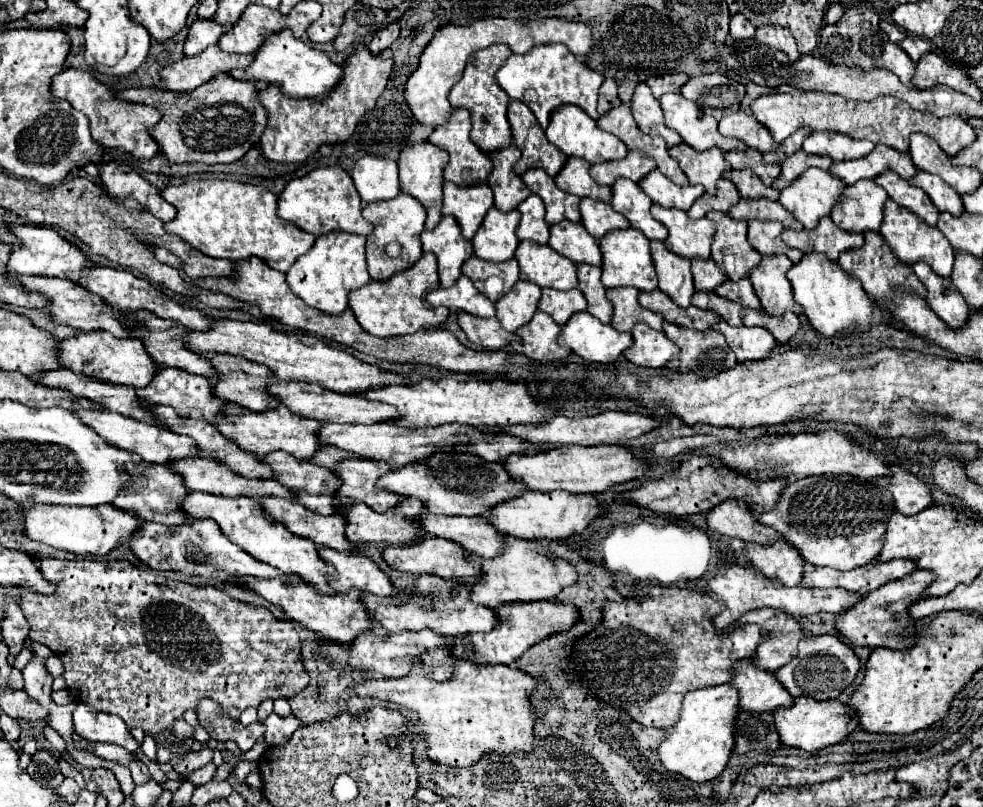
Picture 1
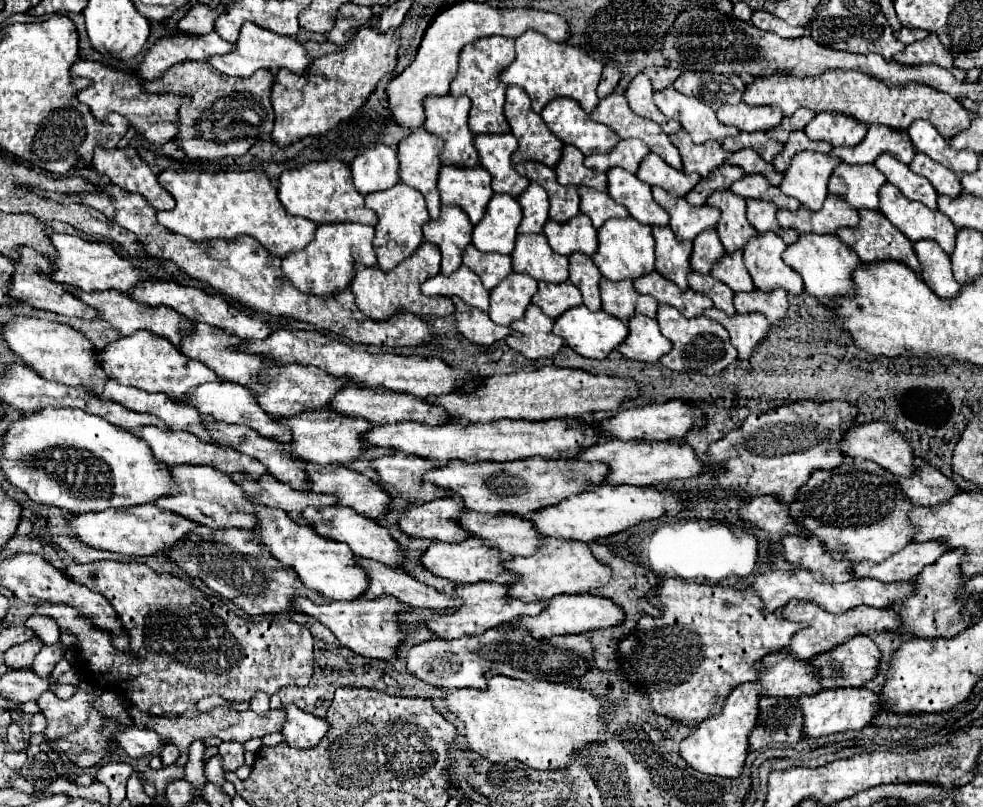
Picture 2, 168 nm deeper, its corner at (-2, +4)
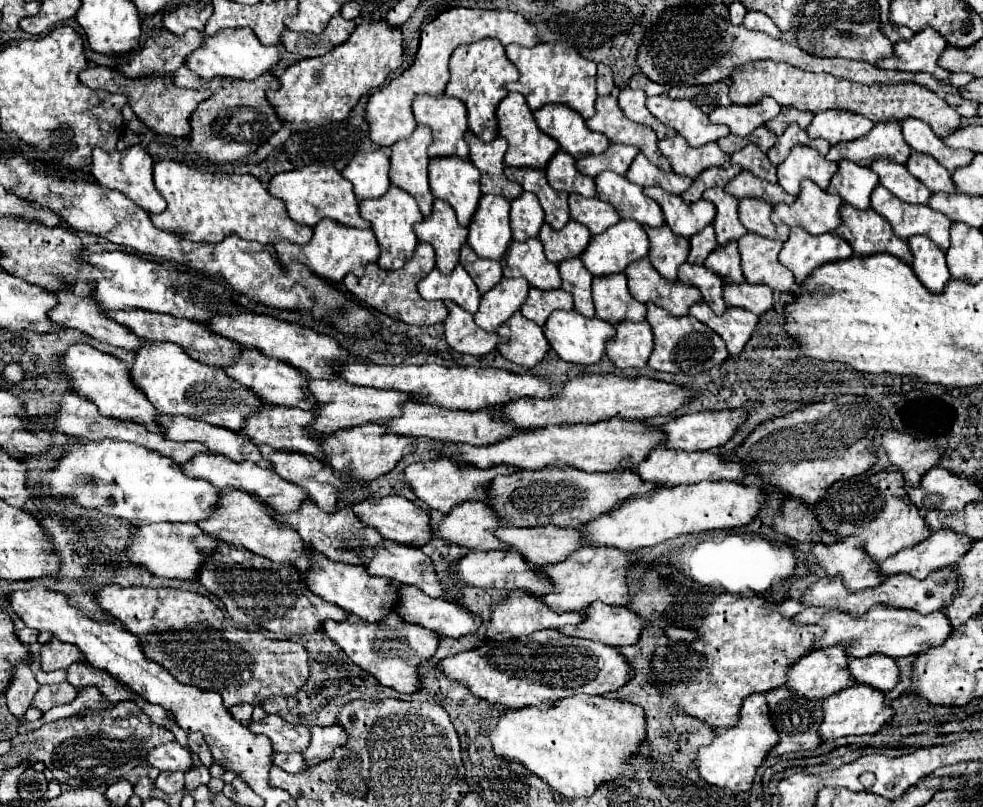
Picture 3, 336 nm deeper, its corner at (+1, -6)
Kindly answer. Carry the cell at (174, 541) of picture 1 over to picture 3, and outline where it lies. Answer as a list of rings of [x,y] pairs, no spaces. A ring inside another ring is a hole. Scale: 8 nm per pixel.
[[[219,542],[199,572],[199,582],[215,596],[219,596],[229,616],[243,626],[259,626],[269,632],[305,636],[321,630],[325,620],[343,622],[347,612],[321,596],[307,590],[303,574],[287,564],[275,564],[263,556],[249,554],[239,546]]]

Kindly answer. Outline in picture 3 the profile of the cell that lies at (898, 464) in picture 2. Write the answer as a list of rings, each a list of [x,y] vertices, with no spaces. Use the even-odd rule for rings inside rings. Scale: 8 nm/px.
[[[887,430],[883,434],[883,448],[889,456],[889,462],[901,468],[907,486],[919,486],[921,478],[941,458],[935,442],[919,440],[899,430]]]

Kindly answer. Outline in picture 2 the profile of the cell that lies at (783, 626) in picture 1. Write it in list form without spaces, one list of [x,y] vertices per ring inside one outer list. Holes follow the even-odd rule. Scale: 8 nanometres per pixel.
[[[790,600],[784,608],[782,608],[782,616],[790,622],[800,622],[800,624],[808,624],[806,628],[798,630],[788,648],[784,648],[792,658],[796,660],[808,660],[812,656],[816,656],[818,652],[826,652],[830,648],[834,648],[834,644],[842,644],[842,640],[856,636],[856,634],[868,634],[868,632],[890,632],[890,628],[894,628],[894,612],[890,612],[890,608],[870,608],[870,606],[858,606],[852,608],[850,612],[844,614],[830,614],[826,612],[822,606],[816,606],[808,600]]]

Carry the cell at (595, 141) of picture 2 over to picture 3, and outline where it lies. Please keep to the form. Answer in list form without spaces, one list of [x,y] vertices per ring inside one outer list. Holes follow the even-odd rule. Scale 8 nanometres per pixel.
[[[545,104],[533,112],[537,126],[555,138],[559,146],[575,160],[587,154],[601,154],[607,150],[609,140],[587,128],[583,116],[563,104]]]

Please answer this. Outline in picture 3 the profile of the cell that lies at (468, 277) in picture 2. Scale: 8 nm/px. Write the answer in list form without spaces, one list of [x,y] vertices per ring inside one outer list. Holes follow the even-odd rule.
[[[457,264],[451,274],[431,270],[417,284],[417,288],[425,300],[453,300],[471,314],[475,314],[479,308],[481,294],[461,264]]]

